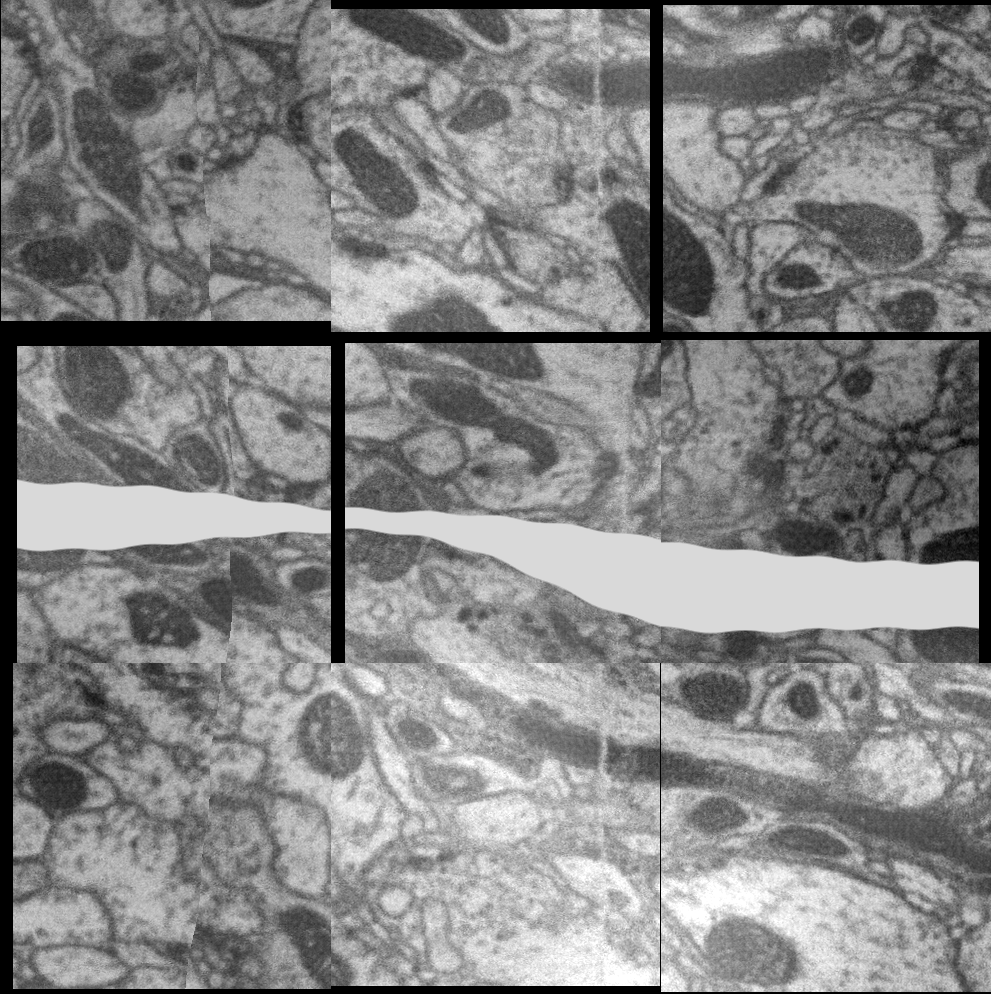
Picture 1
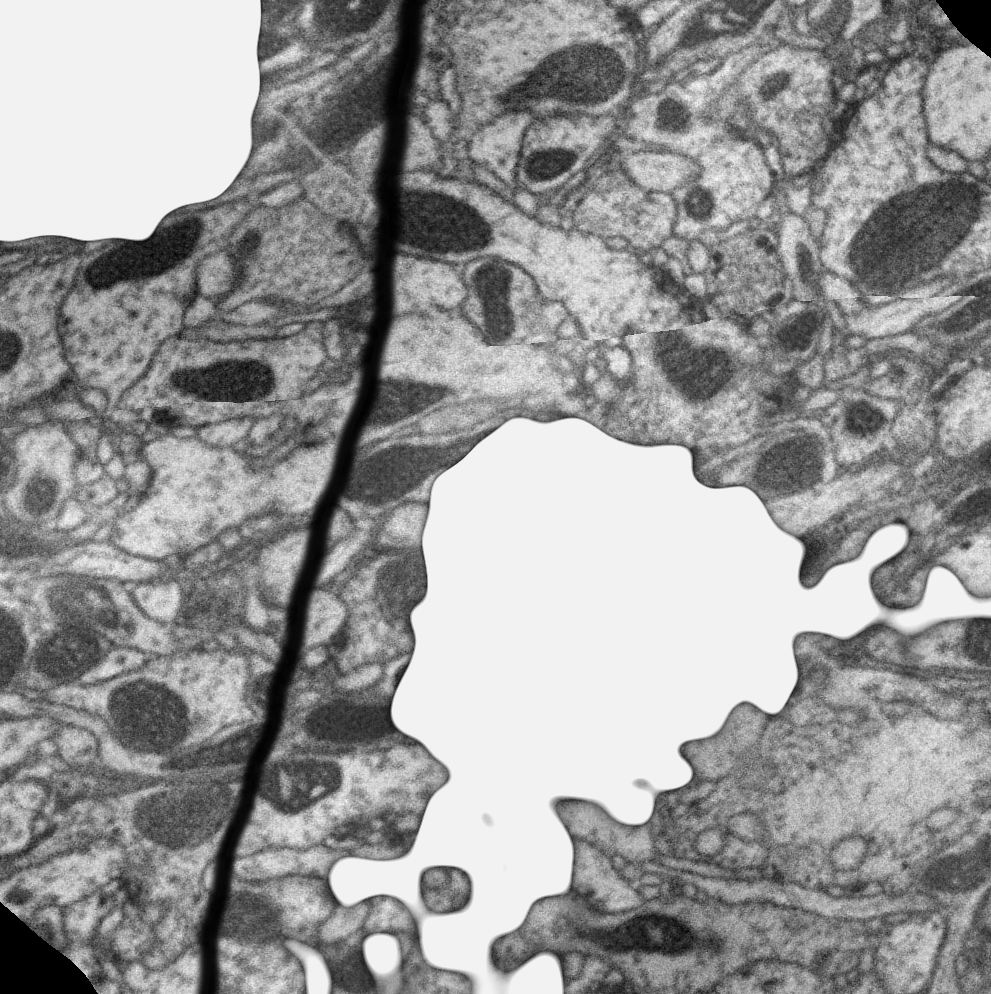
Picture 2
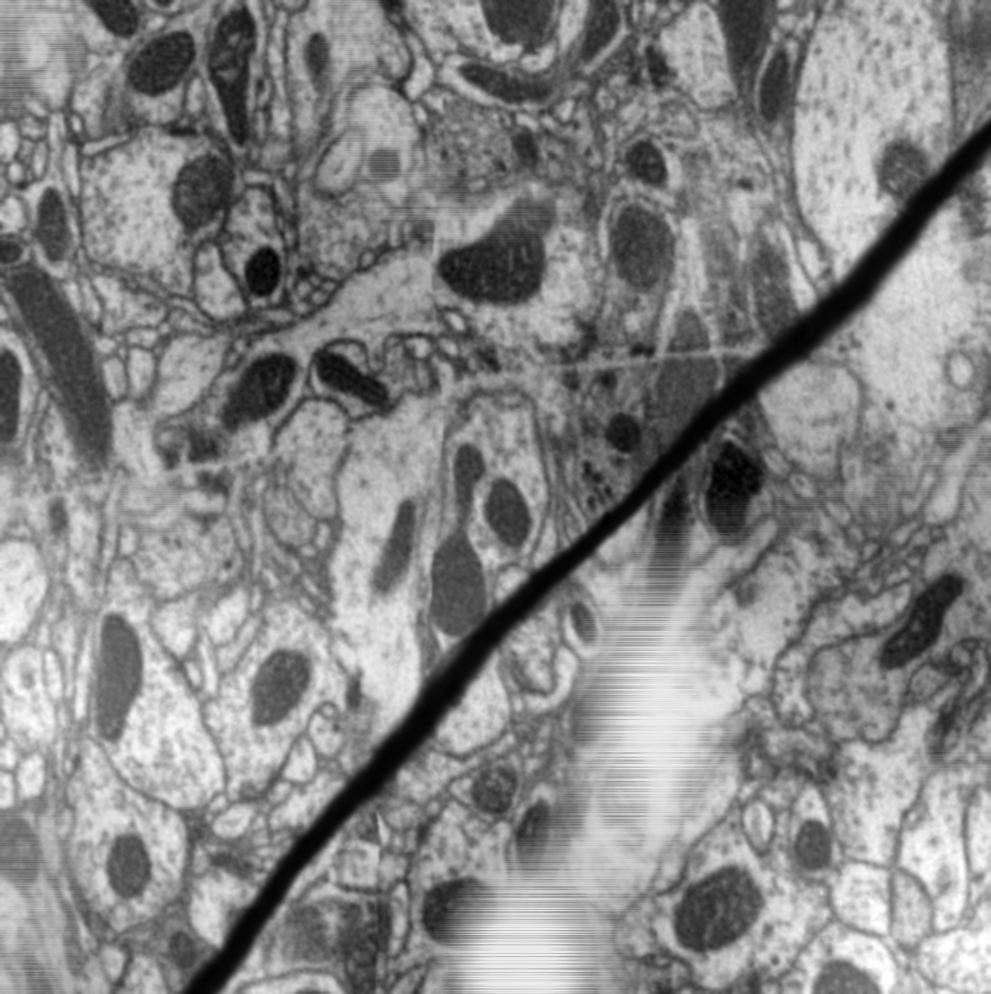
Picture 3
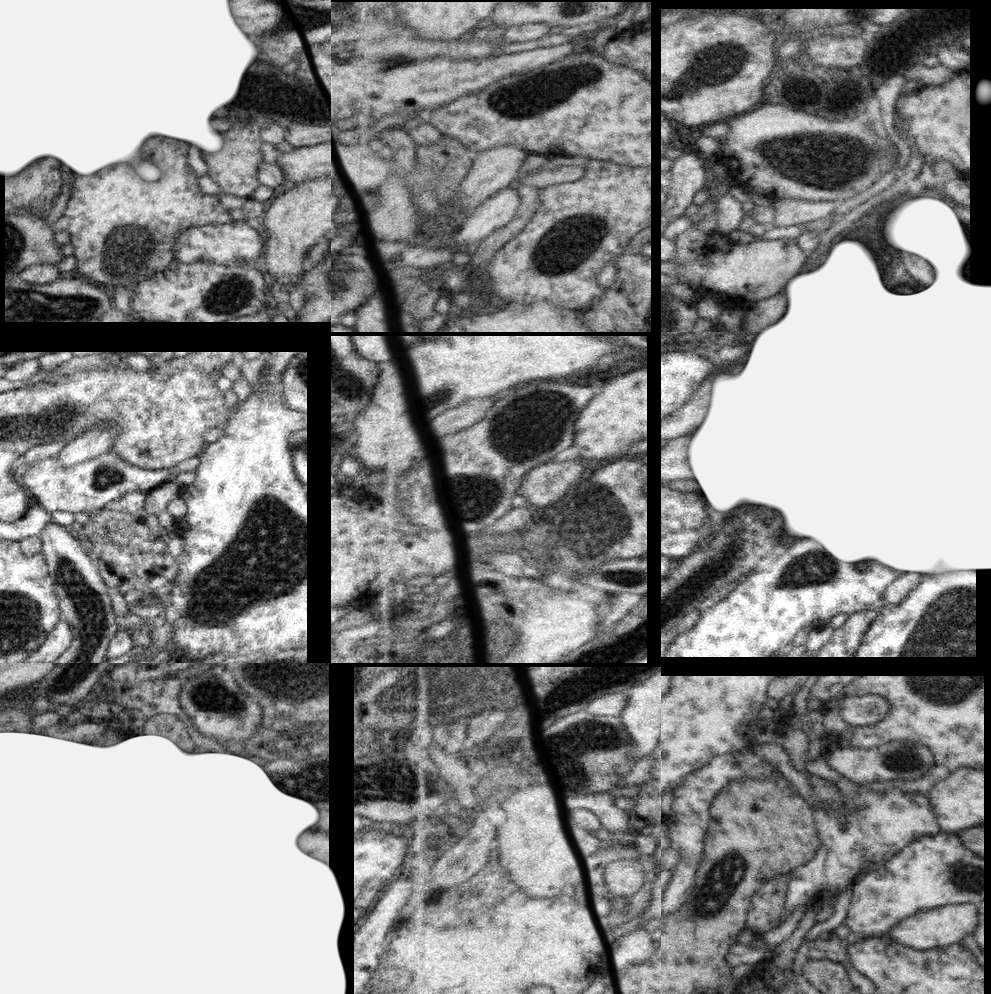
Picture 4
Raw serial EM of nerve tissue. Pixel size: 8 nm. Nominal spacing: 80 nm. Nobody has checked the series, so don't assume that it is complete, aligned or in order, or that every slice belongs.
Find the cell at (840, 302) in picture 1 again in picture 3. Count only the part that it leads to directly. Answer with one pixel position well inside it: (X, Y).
(337, 169)

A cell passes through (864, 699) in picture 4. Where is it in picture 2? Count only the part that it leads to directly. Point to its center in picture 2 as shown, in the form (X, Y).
(343, 927)

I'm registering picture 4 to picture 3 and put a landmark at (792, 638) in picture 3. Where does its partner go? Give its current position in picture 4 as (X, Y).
(694, 778)

